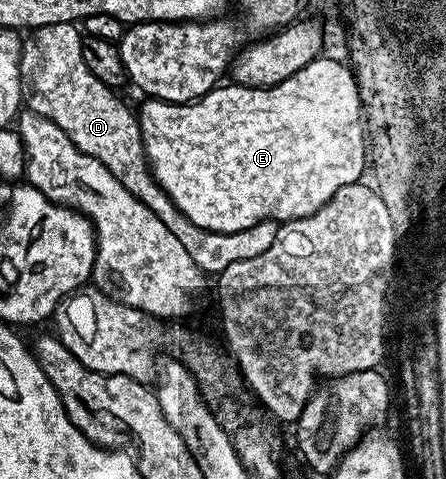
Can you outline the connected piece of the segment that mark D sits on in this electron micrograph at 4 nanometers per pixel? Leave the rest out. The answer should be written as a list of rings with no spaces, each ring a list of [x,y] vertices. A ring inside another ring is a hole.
[[[68,21],[39,27],[22,40],[21,87],[27,94],[28,112],[55,123],[80,153],[99,159],[99,163],[103,163],[103,167],[107,167],[107,171],[111,171],[111,175],[115,175],[115,179],[119,179],[139,203],[163,219],[167,231],[187,247],[187,255],[195,259],[206,275],[219,275],[231,267],[231,263],[239,263],[239,259],[255,259],[255,255],[263,255],[263,251],[275,243],[278,222],[260,221],[255,227],[247,227],[238,233],[212,233],[203,227],[195,227],[195,223],[179,211],[149,170],[137,113],[129,110],[113,94],[116,92],[110,86],[99,83],[99,79],[91,75],[87,63],[83,63],[82,36],[82,30]]]

